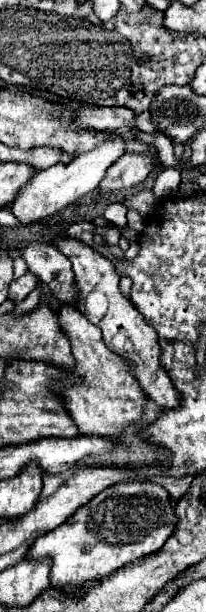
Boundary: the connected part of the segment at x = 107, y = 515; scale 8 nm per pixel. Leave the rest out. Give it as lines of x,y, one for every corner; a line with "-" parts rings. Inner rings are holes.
133,479
119,483
91,503
83,505
63,527
41,535
31,547
27,559
53,559
51,585
59,589
79,587
79,583
107,577
127,563
159,551
171,537
177,515
171,495
157,483

